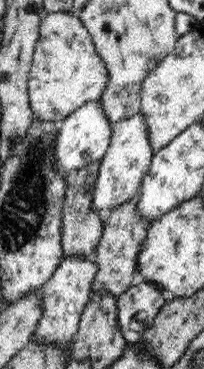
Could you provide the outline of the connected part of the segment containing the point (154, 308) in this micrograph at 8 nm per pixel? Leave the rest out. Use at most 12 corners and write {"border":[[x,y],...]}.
{"border":[[151,280],[116,298],[126,343],[142,339],[166,304]]}

